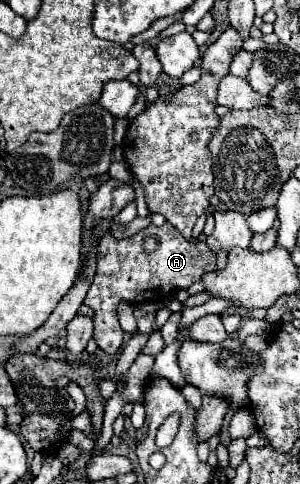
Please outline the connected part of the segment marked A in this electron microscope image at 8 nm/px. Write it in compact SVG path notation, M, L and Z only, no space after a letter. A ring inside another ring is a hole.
M165 223L163 227L149 225L127 239L115 239L111 233L103 233L97 245L97 271L83 301L95 311L95 343L99 349L105 353L117 353L121 347L123 329L117 319L117 307L121 301L137 305L155 297L169 297L177 289L189 289L203 277L203 273L215 271L215 261L217 255L211 255L211 251L197 251L195 245L191 245L183 235L179 235L179 231L175 231L175 227L171 227L171 223ZM145 235L155 235L159 239L159 249L151 255L143 251Z

